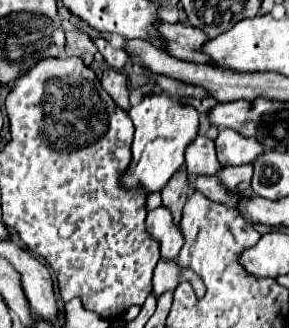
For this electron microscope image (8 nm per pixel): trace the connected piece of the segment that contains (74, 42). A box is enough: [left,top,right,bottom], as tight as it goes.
[65,30,97,66]

